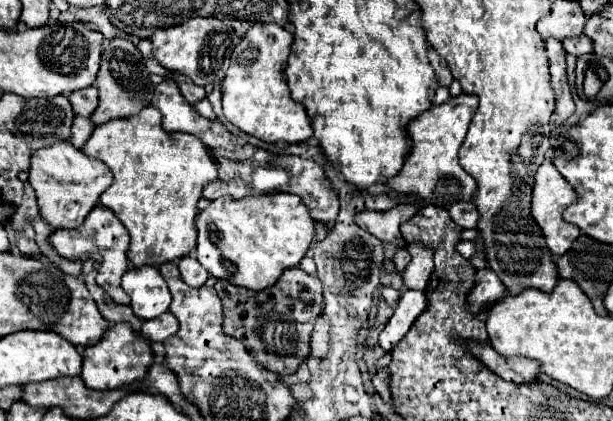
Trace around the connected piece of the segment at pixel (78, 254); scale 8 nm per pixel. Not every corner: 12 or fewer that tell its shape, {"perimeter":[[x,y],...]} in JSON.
{"perimeter":[[96,206],[74,230],[56,230],[52,246],[68,260],[92,258],[96,284],[130,304],[120,278],[130,236],[114,212]]}

